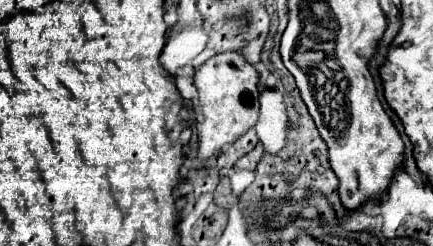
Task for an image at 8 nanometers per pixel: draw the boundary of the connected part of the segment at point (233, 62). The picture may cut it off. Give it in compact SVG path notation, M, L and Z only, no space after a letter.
M221 52L195 72L195 88L205 120L197 124L199 162L207 162L233 144L259 118L259 74L239 52Z

